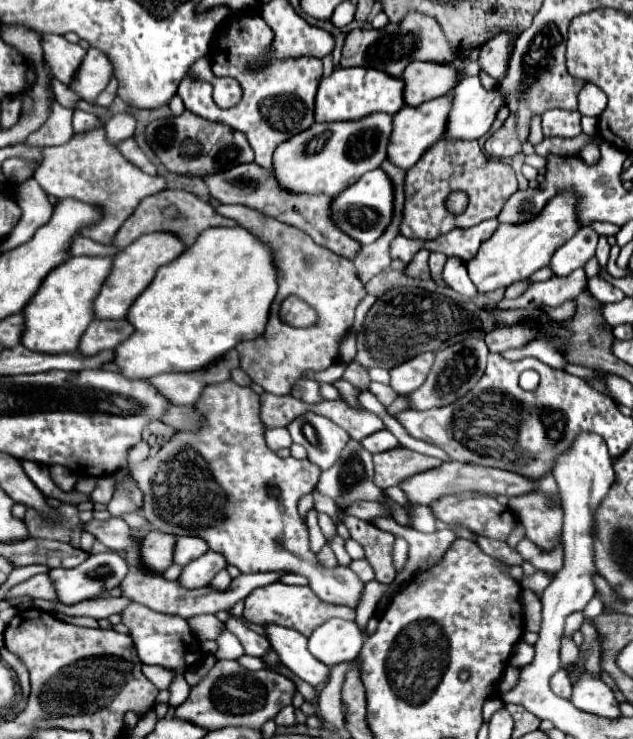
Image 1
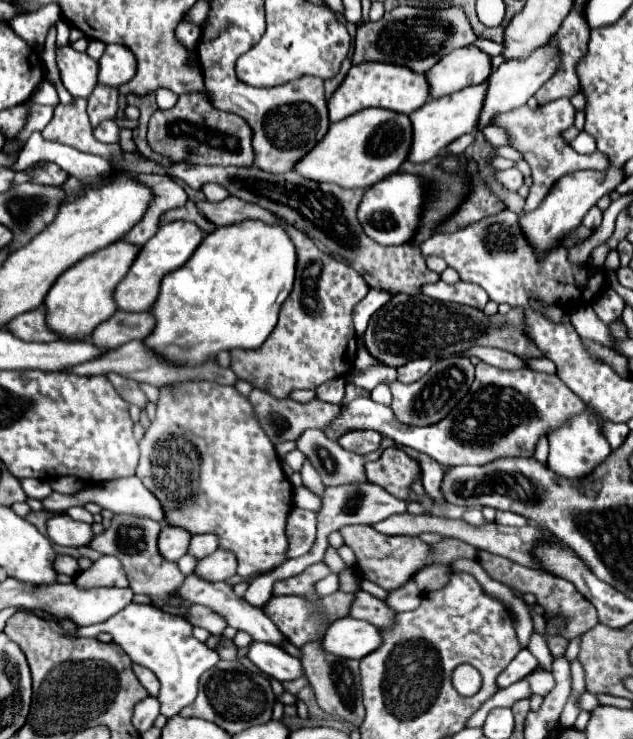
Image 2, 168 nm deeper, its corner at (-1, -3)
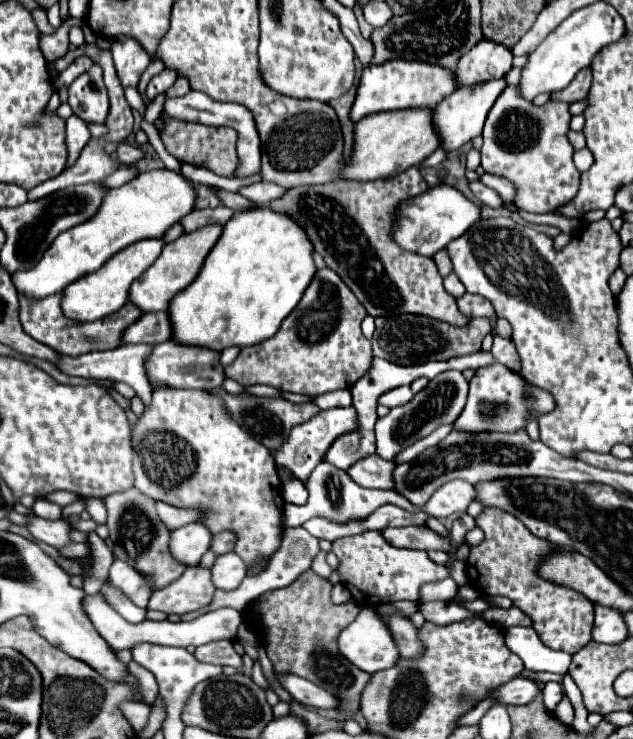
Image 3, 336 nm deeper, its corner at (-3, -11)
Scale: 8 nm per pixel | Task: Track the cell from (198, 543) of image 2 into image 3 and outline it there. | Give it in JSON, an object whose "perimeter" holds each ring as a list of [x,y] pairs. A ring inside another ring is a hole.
{"perimeter":[[[219,532],[219,534],[213,536],[209,550],[213,550],[217,556],[221,556],[221,554],[231,552],[233,550],[233,544],[235,544],[235,538],[233,538],[231,532]]]}

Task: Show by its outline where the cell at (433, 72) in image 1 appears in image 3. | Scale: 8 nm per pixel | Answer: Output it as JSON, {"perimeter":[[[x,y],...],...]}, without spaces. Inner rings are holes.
{"perimeter":[[[481,40],[459,60],[453,72],[455,82],[457,86],[475,86],[503,78],[511,70],[511,60],[513,56],[509,48],[491,40]]]}

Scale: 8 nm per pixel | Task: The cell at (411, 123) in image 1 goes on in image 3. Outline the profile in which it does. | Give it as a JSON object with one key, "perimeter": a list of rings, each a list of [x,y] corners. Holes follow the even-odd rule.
{"perimeter":[[[499,78],[499,80],[485,82],[485,84],[477,84],[473,88],[457,88],[451,96],[447,96],[441,104],[437,104],[437,108],[431,112],[431,122],[433,122],[433,128],[439,136],[439,140],[441,140],[441,148],[445,152],[459,150],[463,144],[481,136],[485,118],[505,86],[507,86],[505,80]]]}

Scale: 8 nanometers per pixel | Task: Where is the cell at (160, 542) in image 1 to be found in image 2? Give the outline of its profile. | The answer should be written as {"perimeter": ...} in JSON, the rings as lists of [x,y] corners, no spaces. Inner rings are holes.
{"perimeter":[[[163,526],[159,534],[159,550],[167,560],[177,562],[183,554],[187,554],[189,540],[191,540],[191,534],[183,532],[183,528]]]}

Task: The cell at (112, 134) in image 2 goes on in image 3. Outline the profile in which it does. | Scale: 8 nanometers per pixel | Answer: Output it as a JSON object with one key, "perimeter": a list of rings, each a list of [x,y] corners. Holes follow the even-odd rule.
{"perimeter":[[[119,142],[115,154],[117,154],[117,158],[119,158],[123,164],[133,164],[133,162],[137,162],[137,160],[141,158],[141,150],[139,150],[137,146],[127,144],[127,142],[123,142],[123,144]]]}

